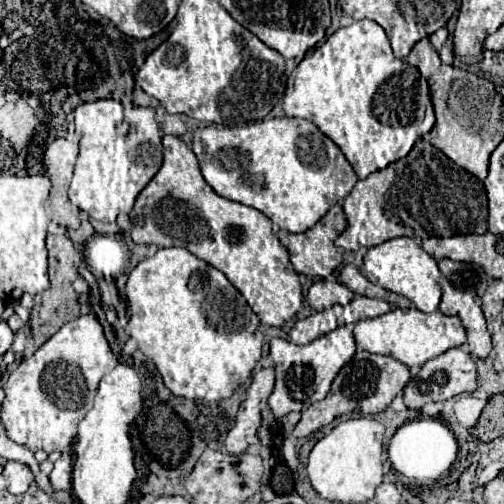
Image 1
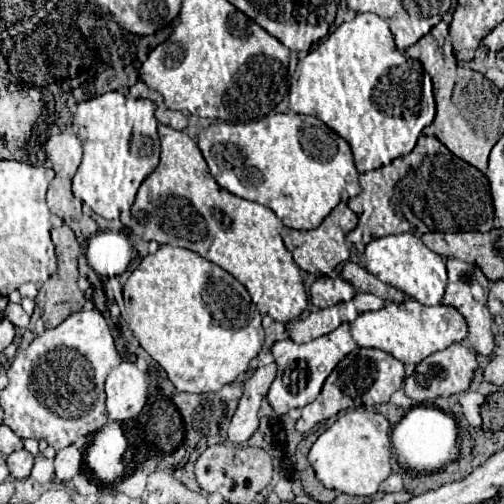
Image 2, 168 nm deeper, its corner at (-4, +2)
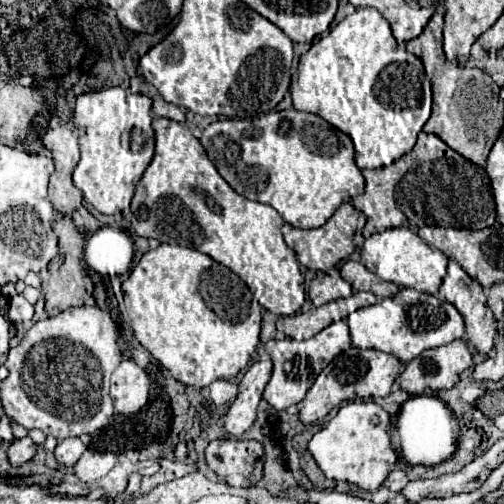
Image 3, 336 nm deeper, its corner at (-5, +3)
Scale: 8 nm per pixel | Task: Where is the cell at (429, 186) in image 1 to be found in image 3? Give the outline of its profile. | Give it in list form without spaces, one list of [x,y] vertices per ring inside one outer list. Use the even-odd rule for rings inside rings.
[[[420,133],[418,143],[410,153],[406,153],[402,159],[394,161],[388,167],[380,169],[364,169],[362,171],[366,179],[366,189],[362,195],[352,199],[352,205],[366,215],[366,224],[362,230],[363,237],[370,237],[374,233],[386,231],[390,227],[408,227],[416,229],[422,225],[440,225],[440,227],[456,227],[456,229],[486,229],[496,221],[496,207],[492,197],[492,187],[486,171],[472,161],[464,159],[460,153],[450,149],[440,137]]]

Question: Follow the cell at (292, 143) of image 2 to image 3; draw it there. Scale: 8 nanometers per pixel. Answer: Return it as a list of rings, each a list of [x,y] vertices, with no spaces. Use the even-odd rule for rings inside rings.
[[[288,109],[288,111],[270,111],[254,119],[221,116],[218,121],[204,129],[200,143],[206,149],[218,173],[236,193],[240,193],[246,199],[274,207],[284,217],[286,223],[298,229],[322,227],[340,207],[340,203],[350,201],[353,197],[364,193],[364,177],[354,163],[352,139],[314,113]]]

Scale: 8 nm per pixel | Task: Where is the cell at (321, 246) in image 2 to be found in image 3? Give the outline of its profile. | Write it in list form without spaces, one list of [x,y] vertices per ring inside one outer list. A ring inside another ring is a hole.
[[[342,203],[338,207],[338,211],[318,229],[310,229],[310,231],[304,231],[304,229],[296,229],[292,225],[284,225],[282,227],[282,235],[284,235],[284,241],[290,249],[294,249],[298,261],[302,263],[302,266],[312,269],[312,271],[328,271],[332,269],[336,263],[344,261],[346,257],[350,257],[354,253],[354,243],[352,243],[352,237],[356,233],[356,229],[360,229],[364,225],[364,213],[356,211],[350,203]]]

